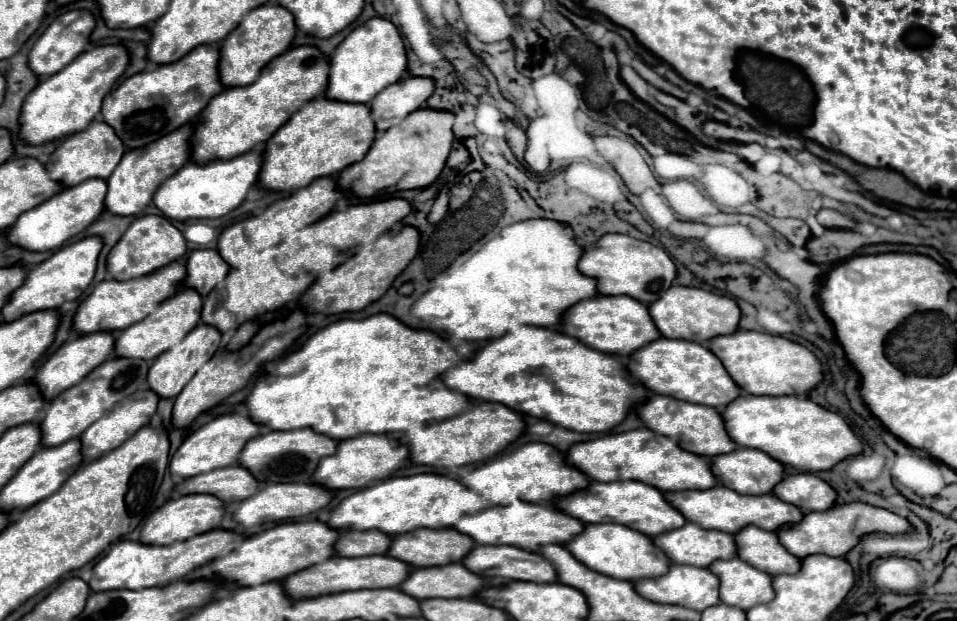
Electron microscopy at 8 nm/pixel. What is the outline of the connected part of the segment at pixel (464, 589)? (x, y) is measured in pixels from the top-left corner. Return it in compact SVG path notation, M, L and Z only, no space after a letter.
M447 564L435 568L413 568L399 590L415 600L425 598L471 598L479 588L487 586L487 580L471 576L463 564Z

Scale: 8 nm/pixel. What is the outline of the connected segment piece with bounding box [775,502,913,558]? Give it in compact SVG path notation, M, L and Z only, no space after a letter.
M849 502L849 504L835 504L825 512L807 512L801 522L785 524L775 530L779 542L797 558L805 558L809 554L827 554L827 556L845 556L863 534L871 532L885 532L885 534L905 534L911 532L911 524L883 508L869 506L865 502Z

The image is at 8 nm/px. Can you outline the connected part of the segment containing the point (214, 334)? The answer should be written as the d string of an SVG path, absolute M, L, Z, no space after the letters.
M197 324L179 344L175 344L173 348L169 348L167 352L163 352L161 356L155 358L155 362L151 364L149 374L147 374L149 388L159 398L175 398L183 390L187 380L191 380L191 376L217 352L219 342L221 342L221 334L213 326Z

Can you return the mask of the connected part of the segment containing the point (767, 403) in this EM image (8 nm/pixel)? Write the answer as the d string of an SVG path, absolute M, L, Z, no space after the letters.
M741 394L737 396L731 404L727 404L721 412L721 418L725 422L725 430L729 438L737 446L745 448L755 448L771 458L775 458L781 464L789 464L801 472L819 472L819 470L829 470L837 462L841 462L847 456L859 454L861 452L861 442L849 428L849 424L835 412L829 412L809 400L807 396L791 394L791 396L753 396L753 394Z

